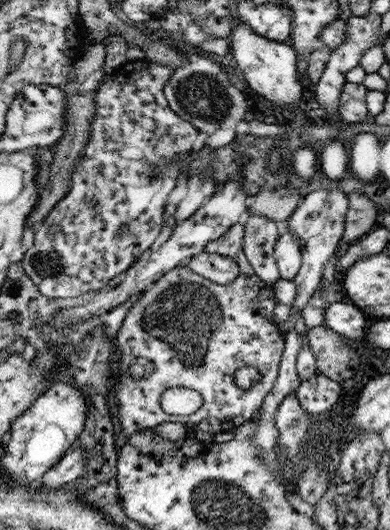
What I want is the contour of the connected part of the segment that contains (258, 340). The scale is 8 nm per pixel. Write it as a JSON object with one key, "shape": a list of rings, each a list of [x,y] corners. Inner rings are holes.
{"shape":[[[236,223],[222,237],[209,242],[203,251],[227,256],[237,262],[239,274],[233,282],[226,285],[212,283],[180,264],[159,277],[144,292],[137,294],[136,302],[129,309],[115,336],[120,358],[116,367],[115,416],[127,439],[135,432],[154,428],[164,422],[180,422],[195,430],[214,434],[231,431],[253,418],[271,392],[280,371],[285,346],[284,333],[279,330],[273,313],[278,303],[273,283],[261,280],[245,257],[244,231],[244,226]],[[133,363],[145,368],[145,374],[141,378],[133,378],[129,374],[128,368]],[[242,366],[252,366],[259,370],[262,377],[257,386],[243,390],[235,384],[234,372]],[[173,387],[196,390],[203,399],[199,410],[184,417],[169,416],[162,409],[160,398],[163,392]]]}

